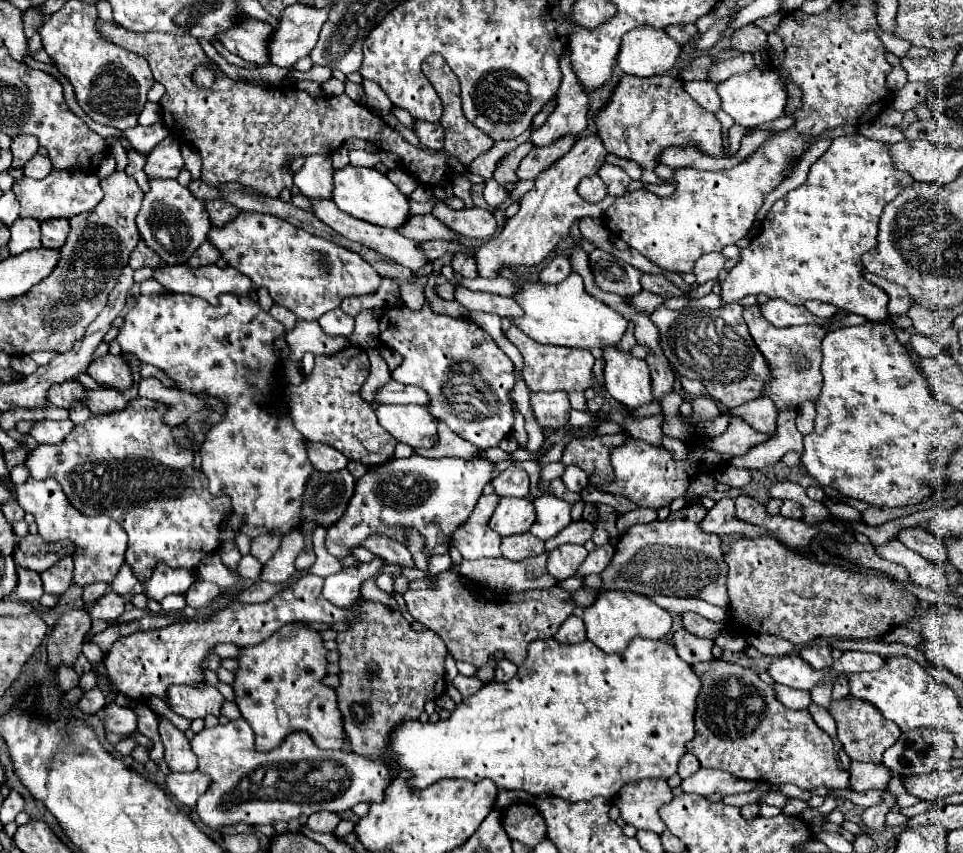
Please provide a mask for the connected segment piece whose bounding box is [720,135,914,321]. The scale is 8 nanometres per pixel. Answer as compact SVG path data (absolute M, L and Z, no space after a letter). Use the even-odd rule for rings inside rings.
M864 135L834 139L828 151L810 167L806 183L772 205L760 233L752 239L750 247L742 249L738 265L720 283L720 297L724 305L748 295L764 293L772 299L784 299L792 305L804 305L810 299L818 299L832 303L838 309L864 315L870 321L884 321L888 317L888 295L862 279L860 257L878 245L878 221L884 205L912 183L914 179L910 175L898 171L892 165L888 143L874 141Z

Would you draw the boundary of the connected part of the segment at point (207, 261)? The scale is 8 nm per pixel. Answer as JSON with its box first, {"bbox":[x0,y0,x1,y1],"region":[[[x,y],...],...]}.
{"bbox":[190,241,220,267],"region":[[[204,241],[202,247],[198,247],[198,251],[190,257],[190,267],[200,267],[200,265],[214,265],[220,259],[220,251],[216,251],[216,247],[212,247],[212,243]]]}

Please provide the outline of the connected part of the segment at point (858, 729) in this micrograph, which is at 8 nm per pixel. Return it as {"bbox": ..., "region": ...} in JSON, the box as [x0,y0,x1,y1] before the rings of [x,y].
{"bbox":[832,697,900,763],"region":[[[846,697],[842,701],[832,701],[832,717],[836,719],[838,725],[838,741],[842,743],[846,755],[852,761],[868,761],[868,763],[882,763],[882,753],[896,743],[900,737],[900,727],[896,723],[884,719],[876,707],[870,703],[864,703],[854,697]]]}

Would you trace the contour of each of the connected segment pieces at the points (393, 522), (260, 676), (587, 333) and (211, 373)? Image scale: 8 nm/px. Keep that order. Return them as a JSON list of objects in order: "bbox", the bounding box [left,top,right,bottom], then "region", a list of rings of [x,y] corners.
[{"bbox":[326,455,494,559],"region":[[[412,455],[408,459],[390,459],[384,465],[372,467],[356,481],[354,497],[346,513],[332,527],[328,527],[326,549],[336,559],[344,559],[354,547],[362,547],[368,535],[384,535],[406,543],[404,529],[412,527],[424,537],[424,551],[428,557],[444,555],[450,549],[450,535],[468,519],[484,485],[492,477],[494,463],[488,459],[426,459]]]},{"bbox":[232,621,346,751],"region":[[[300,621],[280,627],[272,637],[268,637],[266,641],[258,643],[258,645],[240,647],[240,655],[236,657],[240,667],[234,673],[234,683],[232,683],[234,701],[242,713],[242,719],[248,721],[248,725],[252,727],[252,731],[256,735],[258,751],[272,751],[272,749],[280,747],[280,743],[290,733],[296,733],[296,731],[308,733],[320,749],[340,751],[346,747],[344,725],[340,719],[340,709],[336,707],[336,691],[322,683],[322,679],[328,675],[326,653],[328,651],[324,647],[324,639],[322,639],[320,631],[310,629],[308,623],[300,623]]]},{"bbox":[512,273,628,349],"region":[[[570,273],[570,277],[558,285],[544,285],[540,281],[524,283],[520,285],[520,291],[514,299],[524,309],[524,317],[512,319],[512,323],[520,327],[526,335],[530,335],[536,343],[578,349],[602,349],[608,345],[618,345],[628,329],[628,319],[584,293],[584,285],[578,273]]]},{"bbox":[116,293,314,539],"region":[[[150,293],[140,295],[136,305],[124,317],[118,329],[116,341],[124,355],[134,355],[140,363],[162,369],[176,385],[176,389],[190,395],[206,393],[218,397],[226,405],[222,421],[216,423],[200,447],[202,473],[208,479],[212,495],[228,495],[232,499],[232,511],[244,517],[240,531],[250,539],[262,533],[280,533],[282,537],[302,525],[302,495],[304,487],[314,473],[314,465],[308,461],[306,439],[292,425],[292,417],[284,409],[276,409],[282,395],[282,361],[274,351],[274,341],[286,333],[284,325],[270,313],[252,301],[248,295],[224,293],[218,305],[192,295],[176,293]]]}]

